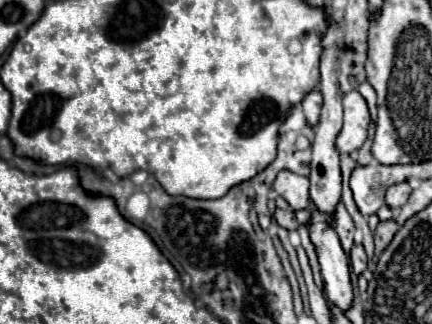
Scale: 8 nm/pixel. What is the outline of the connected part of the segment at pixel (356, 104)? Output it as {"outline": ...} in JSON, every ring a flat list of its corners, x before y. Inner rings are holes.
{"outline":[[349,91,343,95,343,111,345,111,343,127,341,133,337,135,335,145,341,153,353,153,367,139,369,109,359,91]]}

